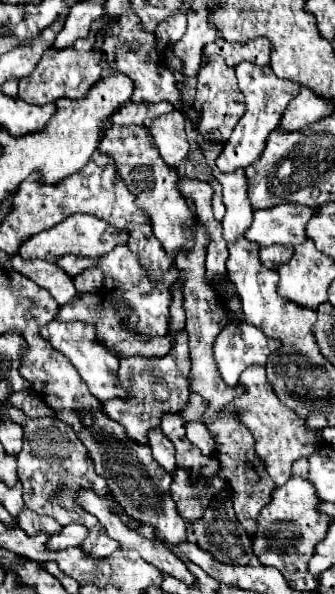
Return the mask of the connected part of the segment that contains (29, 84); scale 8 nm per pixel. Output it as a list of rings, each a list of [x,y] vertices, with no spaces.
[[[99,18],[93,22],[89,38],[77,40],[75,46],[69,46],[59,52],[47,50],[47,54],[43,56],[43,62],[37,64],[33,74],[19,80],[21,100],[25,100],[29,104],[49,104],[49,102],[55,102],[57,98],[83,98],[87,94],[87,90],[101,78],[101,68],[97,64],[101,54],[91,52],[91,48],[93,48],[95,32],[99,32],[103,26],[105,26],[105,20]]]

